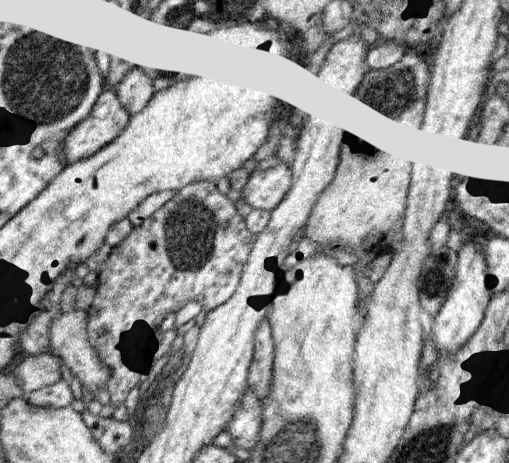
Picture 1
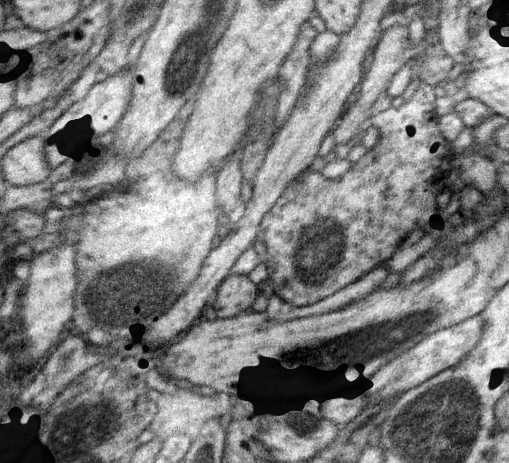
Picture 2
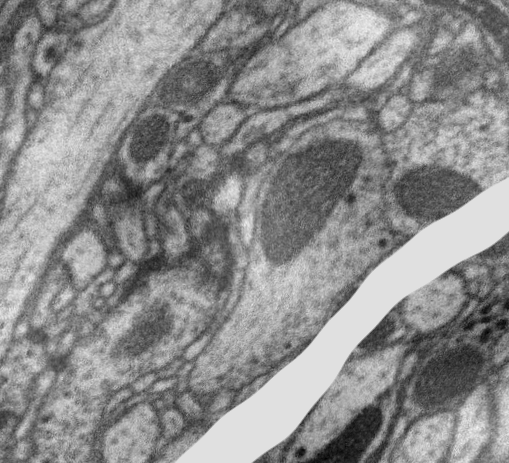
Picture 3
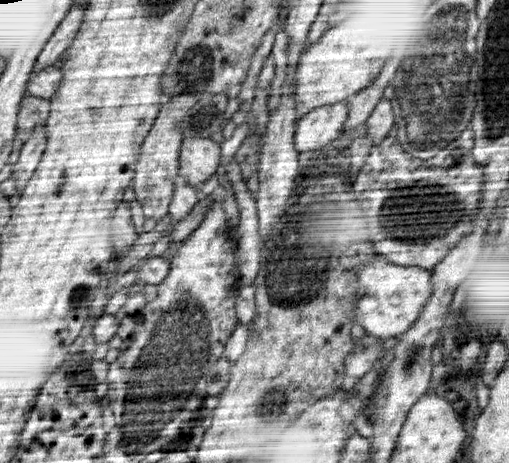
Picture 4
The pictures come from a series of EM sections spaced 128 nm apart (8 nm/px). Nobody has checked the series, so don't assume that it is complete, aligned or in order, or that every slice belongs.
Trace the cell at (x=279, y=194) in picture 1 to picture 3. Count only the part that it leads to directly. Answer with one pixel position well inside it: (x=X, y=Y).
(x=222, y=123)

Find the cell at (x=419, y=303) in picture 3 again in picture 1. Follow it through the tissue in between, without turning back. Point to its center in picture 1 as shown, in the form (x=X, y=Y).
(x=503, y=256)

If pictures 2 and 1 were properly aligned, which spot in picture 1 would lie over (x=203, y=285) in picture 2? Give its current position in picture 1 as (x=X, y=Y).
(x=298, y=183)

